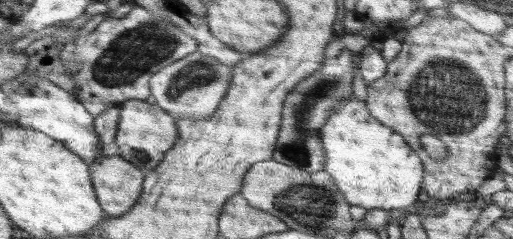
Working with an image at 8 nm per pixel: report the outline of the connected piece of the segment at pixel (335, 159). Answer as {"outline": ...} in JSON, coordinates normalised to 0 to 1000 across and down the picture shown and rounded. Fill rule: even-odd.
{"outline":[[[690,393],[669,418],[661,452],[653,452],[626,536],[622,577],[635,661],[630,711],[649,745],[673,845],[715,883],[747,874],[756,891],[766,874],[788,874],[811,849],[827,728],[819,657],[795,619],[795,598],[782,561],[725,494],[712,427],[694,414]]]}

